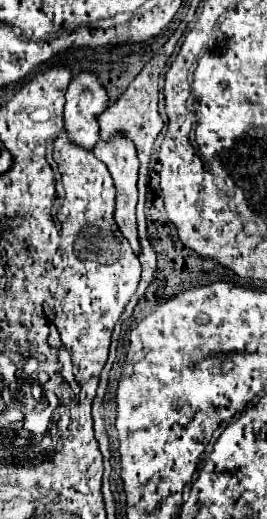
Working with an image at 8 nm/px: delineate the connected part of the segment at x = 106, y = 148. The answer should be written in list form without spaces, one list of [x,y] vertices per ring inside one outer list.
[[[116,132],[112,134],[112,138],[108,138],[106,142],[100,138],[94,146],[94,154],[96,158],[100,158],[108,170],[112,172],[114,184],[116,184],[116,210],[114,210],[114,220],[120,228],[120,232],[128,238],[132,250],[136,254],[142,252],[142,246],[138,242],[138,228],[136,228],[136,202],[138,202],[138,156],[136,156],[136,146],[134,142],[124,134],[124,132]]]

